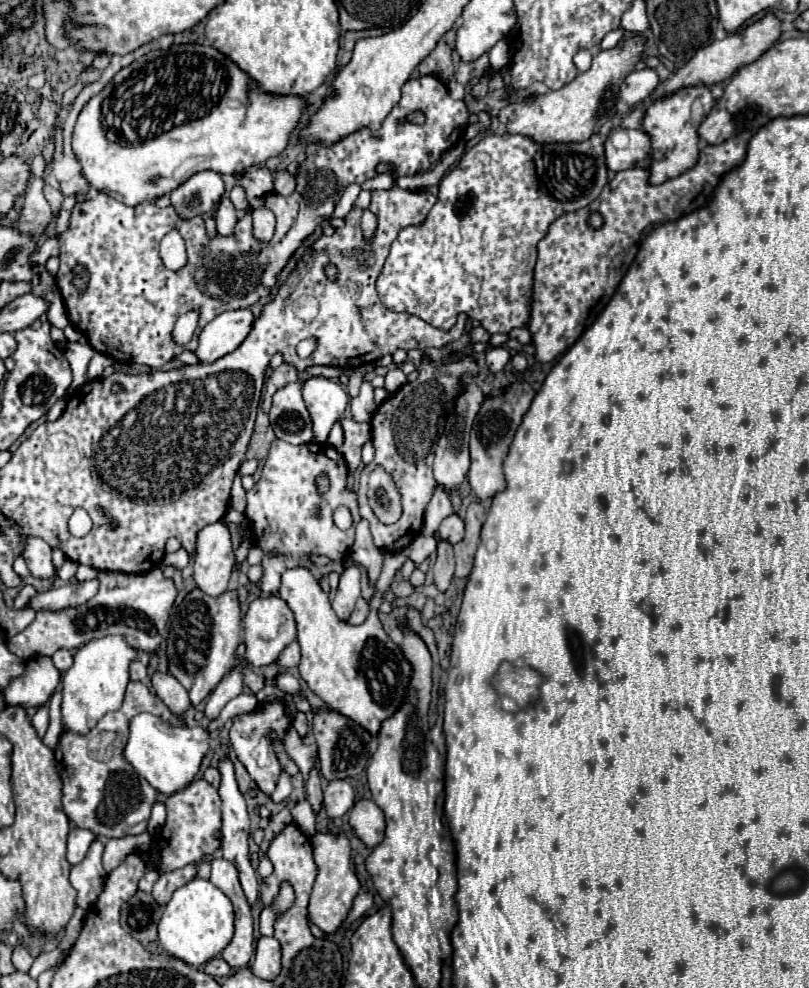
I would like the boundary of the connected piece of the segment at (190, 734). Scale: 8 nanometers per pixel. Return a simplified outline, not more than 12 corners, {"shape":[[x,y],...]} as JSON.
{"shape":[[130,719],[124,759],[170,795],[198,773],[202,727]]}

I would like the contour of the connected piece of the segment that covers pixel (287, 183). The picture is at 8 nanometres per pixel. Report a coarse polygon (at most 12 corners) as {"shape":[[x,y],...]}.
{"shape":[[276,171],[274,191],[294,193],[296,181],[288,171]]}

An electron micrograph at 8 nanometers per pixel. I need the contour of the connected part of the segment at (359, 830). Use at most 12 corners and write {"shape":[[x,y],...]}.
{"shape":[[370,799],[356,801],[350,825],[370,849],[384,837],[384,813]]}

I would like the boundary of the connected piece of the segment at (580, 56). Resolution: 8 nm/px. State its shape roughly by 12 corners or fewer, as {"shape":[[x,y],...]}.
{"shape":[[586,49],[574,55],[578,71],[590,69],[592,55]]}

